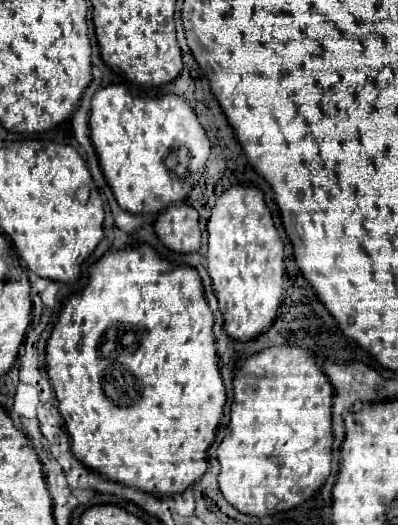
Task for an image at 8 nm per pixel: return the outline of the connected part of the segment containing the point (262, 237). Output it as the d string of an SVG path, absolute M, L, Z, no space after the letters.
M230 186L214 204L208 220L208 274L224 316L224 330L234 340L252 340L268 330L282 304L282 274L284 274L284 244L274 228L272 214L264 202L264 194L254 186Z

